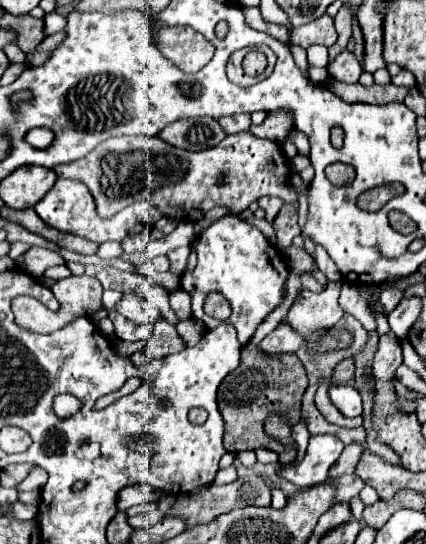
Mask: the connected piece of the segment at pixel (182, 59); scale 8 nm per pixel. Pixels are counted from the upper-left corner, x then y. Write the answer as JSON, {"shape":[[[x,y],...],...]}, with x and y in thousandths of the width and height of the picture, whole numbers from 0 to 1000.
{"shape":[[[441,48],[430,53],[387,50],[364,61],[364,74],[380,103],[427,132],[465,132],[502,103],[502,85]]]}

